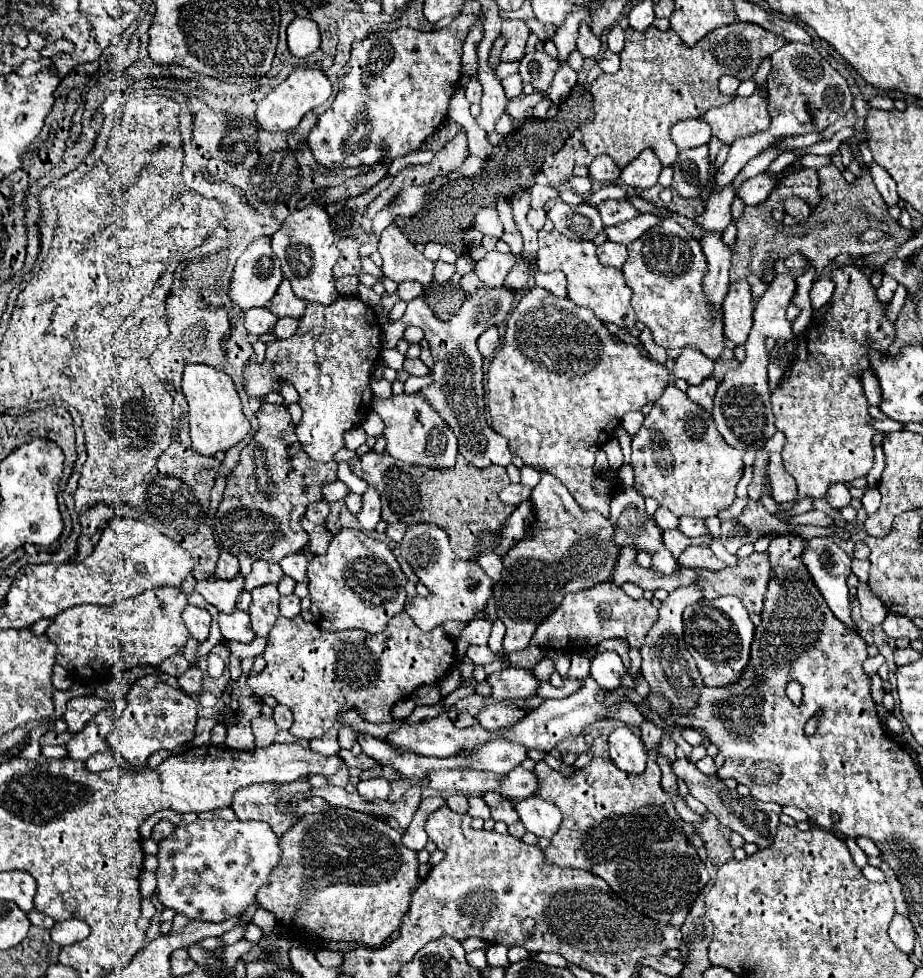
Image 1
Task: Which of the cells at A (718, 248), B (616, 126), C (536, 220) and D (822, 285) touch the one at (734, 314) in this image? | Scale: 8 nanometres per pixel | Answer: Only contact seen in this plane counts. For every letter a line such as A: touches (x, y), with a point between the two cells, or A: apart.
A: touches (724, 297)
B: apart
C: apart
D: apart

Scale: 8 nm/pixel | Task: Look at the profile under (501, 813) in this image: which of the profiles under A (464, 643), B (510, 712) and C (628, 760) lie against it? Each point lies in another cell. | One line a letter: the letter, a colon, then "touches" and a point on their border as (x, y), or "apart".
A: apart
B: apart
C: apart

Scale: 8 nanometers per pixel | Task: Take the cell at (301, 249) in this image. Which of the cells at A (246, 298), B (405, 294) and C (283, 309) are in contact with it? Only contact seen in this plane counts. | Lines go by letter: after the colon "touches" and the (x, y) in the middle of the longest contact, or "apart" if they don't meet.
A: touches (276, 257)
B: apart
C: touches (292, 290)

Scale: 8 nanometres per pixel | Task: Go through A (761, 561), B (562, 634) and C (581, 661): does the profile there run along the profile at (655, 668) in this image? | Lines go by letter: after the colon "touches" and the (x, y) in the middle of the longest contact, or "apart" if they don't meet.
A: touches (701, 589)
B: touches (650, 628)
C: apart

